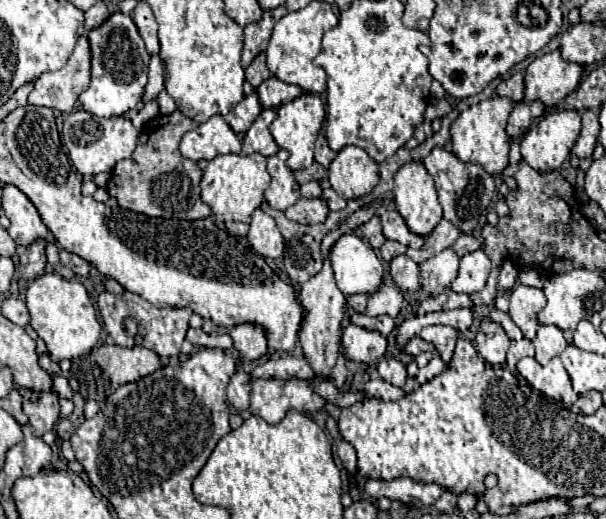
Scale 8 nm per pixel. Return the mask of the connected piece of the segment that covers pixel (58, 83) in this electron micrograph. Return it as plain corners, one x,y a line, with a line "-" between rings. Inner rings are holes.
86,36
78,38
72,56
66,66
56,72
46,72
38,82
34,82
34,90
28,96
28,104
46,106
60,112
72,112
78,96
90,84
90,44

